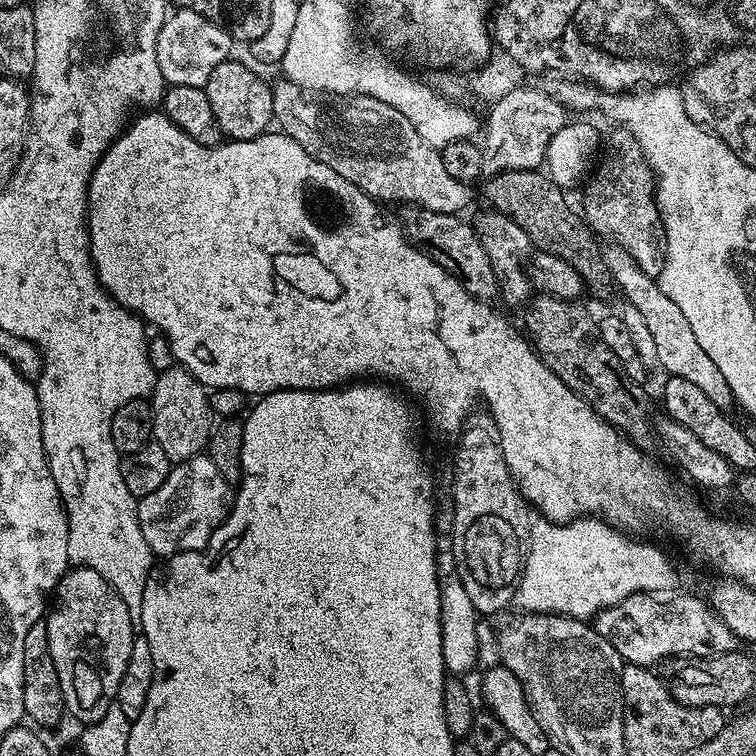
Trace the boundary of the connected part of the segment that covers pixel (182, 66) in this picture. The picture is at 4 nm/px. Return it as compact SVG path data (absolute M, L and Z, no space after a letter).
M176 8L165 16L158 34L158 70L162 70L165 85L203 88L215 68L222 66L222 62L233 55L232 47L232 35L225 28L210 22L210 18L202 18L202 14L194 14L194 10Z

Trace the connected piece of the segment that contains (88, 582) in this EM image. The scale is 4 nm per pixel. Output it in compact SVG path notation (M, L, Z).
M72 566L56 585L54 603L47 613L46 623L50 658L54 658L54 670L58 670L58 682L62 682L62 698L67 715L81 720L81 725L84 726L98 722L98 718L102 718L106 710L114 707L118 682L122 682L122 674L126 674L126 662L130 662L134 629L130 622L130 610L126 610L126 602L122 602L111 582L102 578L98 570Z

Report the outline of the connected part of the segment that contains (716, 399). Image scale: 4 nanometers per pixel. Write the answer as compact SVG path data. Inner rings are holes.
M616 245L605 247L601 251L601 256L606 262L607 272L611 274L615 287L619 291L622 290L625 296L623 299L635 306L645 319L647 329L655 341L658 355L657 365L660 368L663 367L668 376L683 378L693 383L694 386L700 387L714 406L729 411L735 403L729 382L723 377L722 370L711 361L706 350L699 345L694 330L690 327L690 322L687 321L682 310L662 292L657 279L646 274L628 251Z

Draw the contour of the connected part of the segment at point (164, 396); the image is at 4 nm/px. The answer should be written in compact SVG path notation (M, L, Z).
M170 367L156 377L156 385L150 397L152 406L152 440L173 462L199 456L208 447L208 439L214 427L214 413L208 404L209 389L194 378L185 368Z

